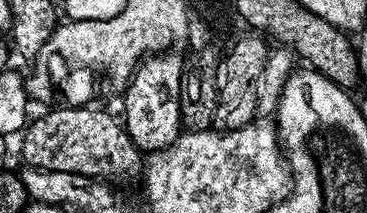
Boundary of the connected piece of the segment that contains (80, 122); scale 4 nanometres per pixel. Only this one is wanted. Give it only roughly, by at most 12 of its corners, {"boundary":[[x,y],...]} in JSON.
{"boundary":[[94,105],[26,126],[25,167],[138,174],[143,155]]}

